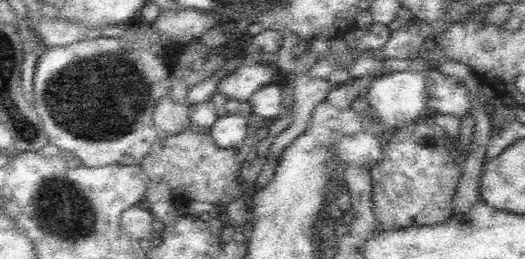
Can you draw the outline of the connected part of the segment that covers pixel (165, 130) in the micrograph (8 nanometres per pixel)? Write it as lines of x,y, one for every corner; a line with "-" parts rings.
169,94
157,103
152,116
158,138
166,139
190,128
188,105
175,102

